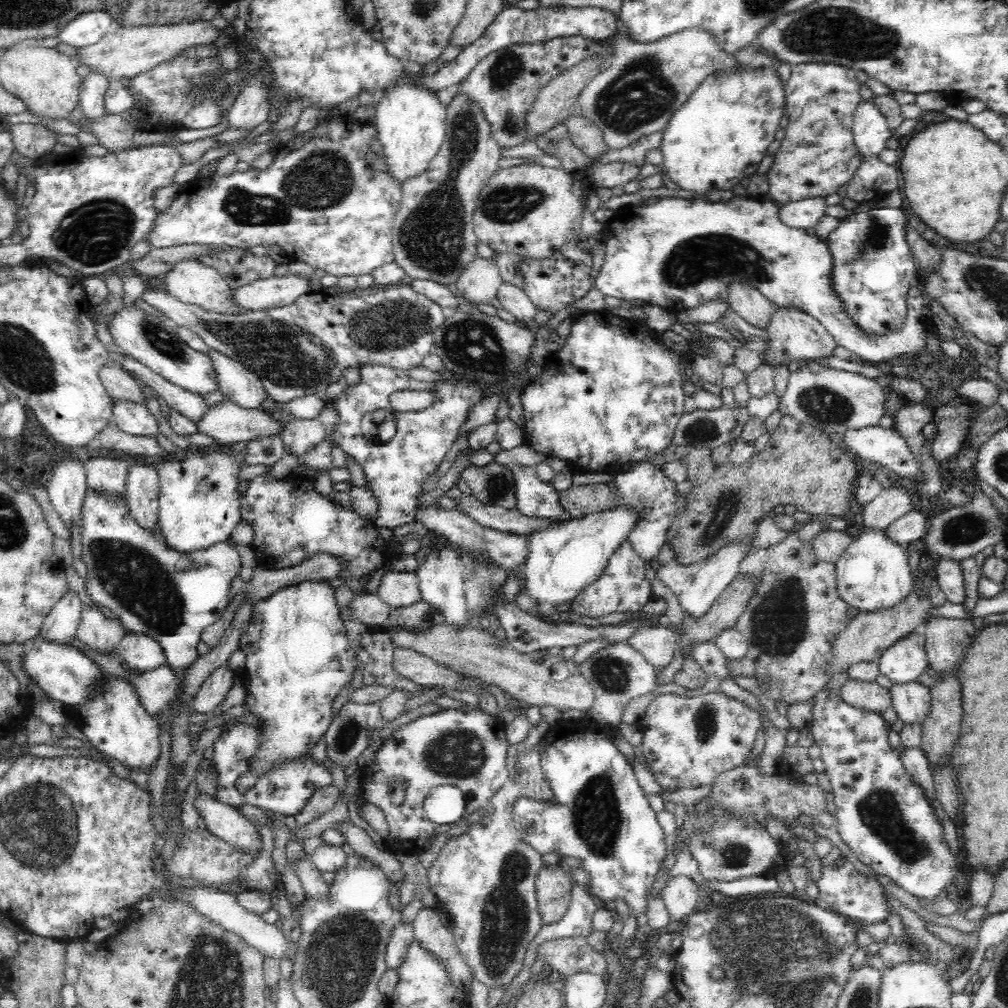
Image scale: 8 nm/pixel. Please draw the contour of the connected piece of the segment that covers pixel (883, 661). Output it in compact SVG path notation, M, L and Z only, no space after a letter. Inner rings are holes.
M912 631L887 648L876 662L878 674L894 683L909 683L918 680L927 670L924 642L918 640L918 632Z

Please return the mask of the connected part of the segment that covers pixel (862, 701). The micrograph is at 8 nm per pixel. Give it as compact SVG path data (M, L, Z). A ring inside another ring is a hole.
M848 679L842 686L841 699L859 709L878 713L886 712L893 704L889 691L880 687L876 681Z

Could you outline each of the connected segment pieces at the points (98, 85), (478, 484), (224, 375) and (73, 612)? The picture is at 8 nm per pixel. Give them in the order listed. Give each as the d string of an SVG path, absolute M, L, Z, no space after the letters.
M92 71L81 82L79 90L79 103L86 123L97 121L108 115L105 109L104 97L108 90L109 82L104 75Z
M494 461L481 467L470 465L464 468L461 477L480 502L506 508L515 506L515 481L509 466Z
M209 350L207 354L214 361L214 371L225 399L244 410L264 411L263 403L269 397L258 375L254 375L240 362L235 362L216 350Z
M68 590L43 621L38 636L50 643L72 644L77 636L82 609L78 595Z

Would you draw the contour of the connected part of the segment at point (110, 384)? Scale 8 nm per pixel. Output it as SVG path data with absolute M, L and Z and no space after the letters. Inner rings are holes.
M115 364L104 366L99 372L99 380L105 387L109 397L114 402L131 402L139 406L147 406L147 398L142 393L142 386L138 385L129 374L123 372Z

